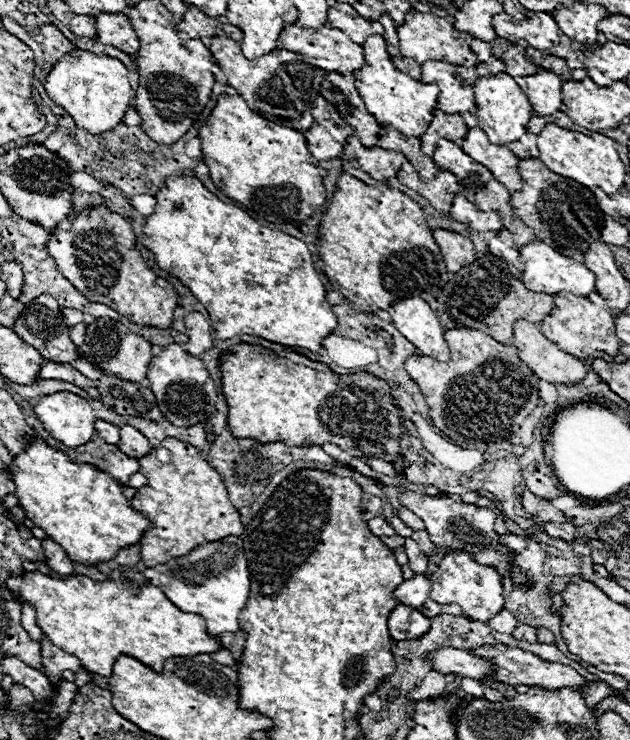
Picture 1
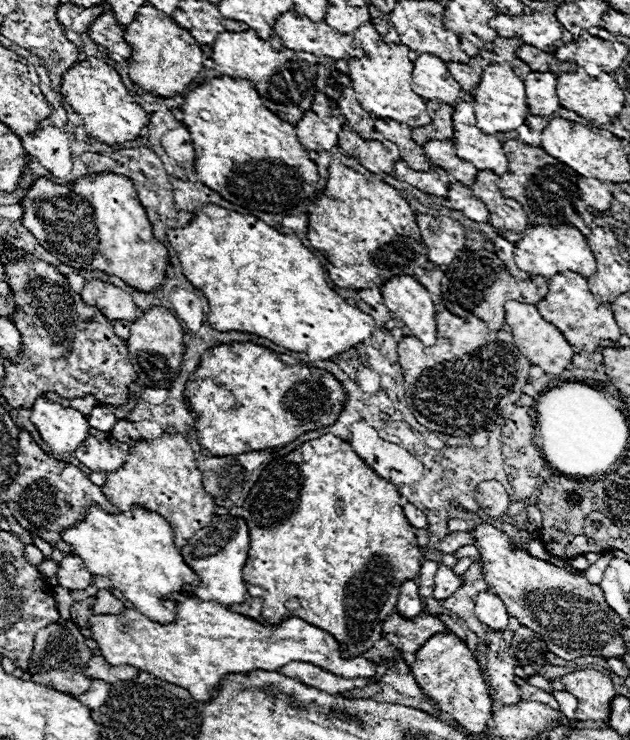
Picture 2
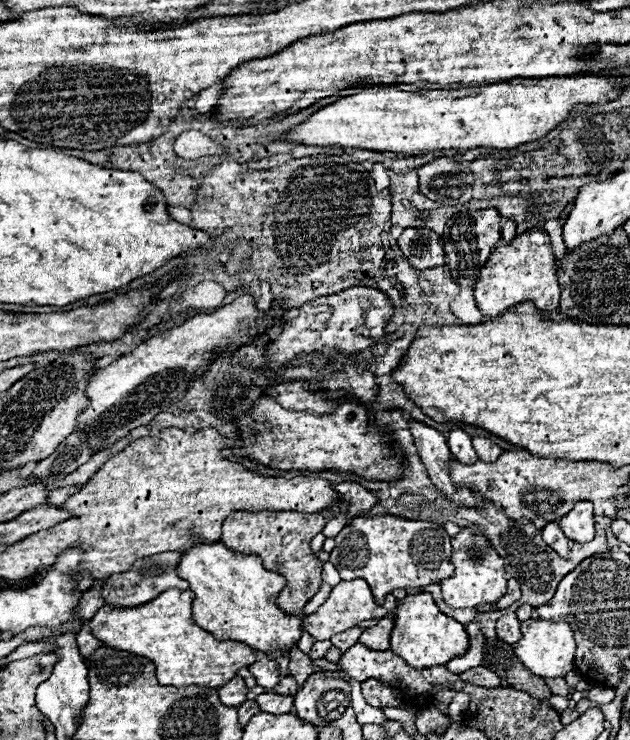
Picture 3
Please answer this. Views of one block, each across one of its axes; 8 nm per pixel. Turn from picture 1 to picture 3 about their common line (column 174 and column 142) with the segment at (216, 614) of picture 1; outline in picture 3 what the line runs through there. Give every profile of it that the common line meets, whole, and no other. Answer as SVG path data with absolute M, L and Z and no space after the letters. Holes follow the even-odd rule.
M180 550L146 556L142 560L136 560L134 566L128 572L110 576L106 580L106 584L102 586L102 590L100 590L100 596L104 598L104 604L114 606L114 608L136 608L140 604L148 604L150 600L154 600L156 596L160 596L160 592L164 592L164 590L170 590L170 588L188 590L188 582L182 580L176 574L176 568L180 564L180 556L182 556Z

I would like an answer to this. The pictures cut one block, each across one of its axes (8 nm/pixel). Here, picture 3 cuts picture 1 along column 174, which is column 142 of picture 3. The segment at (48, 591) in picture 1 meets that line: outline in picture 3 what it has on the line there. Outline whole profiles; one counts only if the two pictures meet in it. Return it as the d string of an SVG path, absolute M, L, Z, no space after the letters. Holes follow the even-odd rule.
M166 590L150 604L144 604L140 608L126 608L116 610L110 606L100 608L94 618L90 620L92 634L102 640L106 646L112 646L116 650L126 650L138 656L144 656L156 664L156 678L162 686L210 686L220 688L228 684L240 668L248 668L256 660L256 650L252 650L246 644L240 642L220 642L210 632L200 628L192 618L192 600L194 594L190 590Z

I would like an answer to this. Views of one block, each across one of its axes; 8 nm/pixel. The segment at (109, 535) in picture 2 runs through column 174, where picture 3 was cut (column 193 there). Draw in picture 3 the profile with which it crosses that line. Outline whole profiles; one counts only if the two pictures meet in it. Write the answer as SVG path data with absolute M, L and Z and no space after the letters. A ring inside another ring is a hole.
M222 542L196 544L182 554L176 572L190 582L190 590L196 594L192 604L196 624L218 640L244 642L272 658L280 658L280 652L290 652L300 640L302 620L286 614L276 604L286 578L278 572L268 572L258 556L238 556Z

